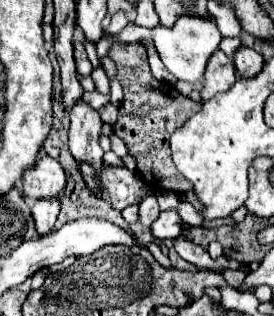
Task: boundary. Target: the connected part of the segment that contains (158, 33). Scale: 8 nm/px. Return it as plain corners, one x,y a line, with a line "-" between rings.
179,16
173,26
169,26
169,28
157,26
153,29
137,26
133,21
130,21
117,36
103,34
103,38
97,42
97,58
101,62
103,56
107,54
107,48
113,42
133,43
140,42
142,39
151,39
155,42
157,52
161,52
163,64
167,66
167,70
173,76
177,76
179,80
201,80
201,76
205,72
205,64
207,64
209,56
217,50
221,38
223,36
221,36
213,16
203,16
203,18
201,16

